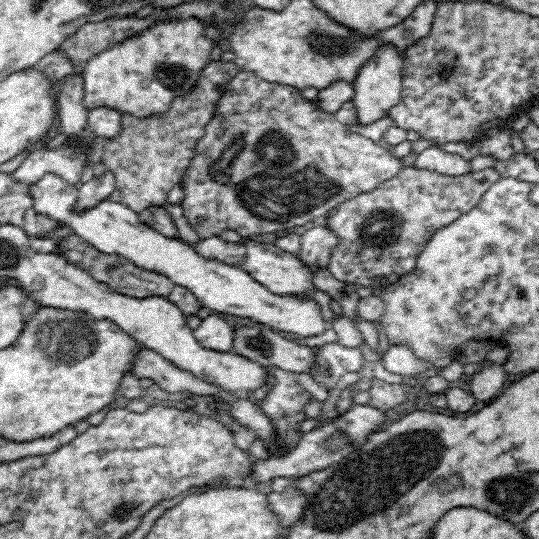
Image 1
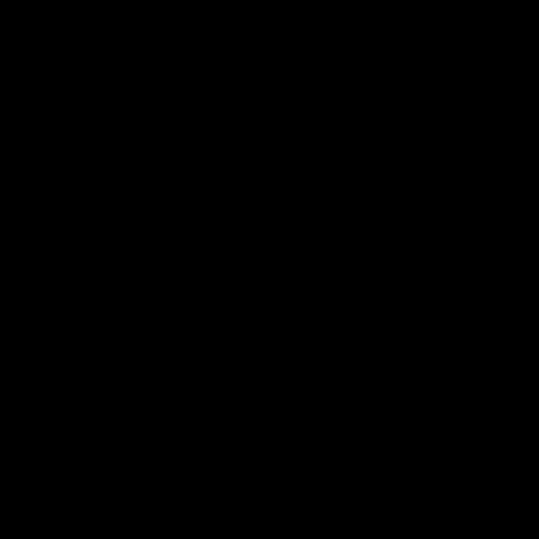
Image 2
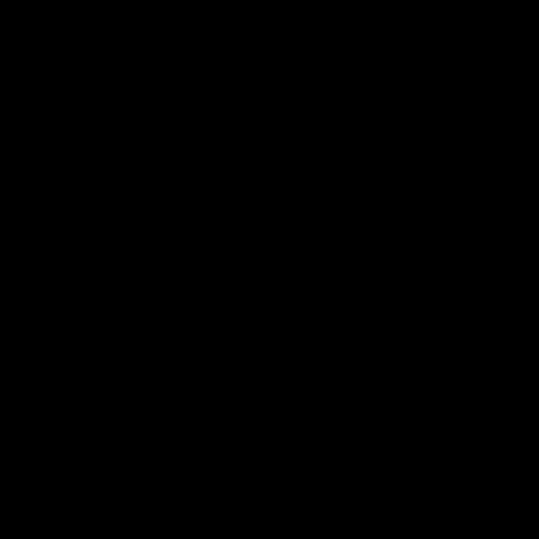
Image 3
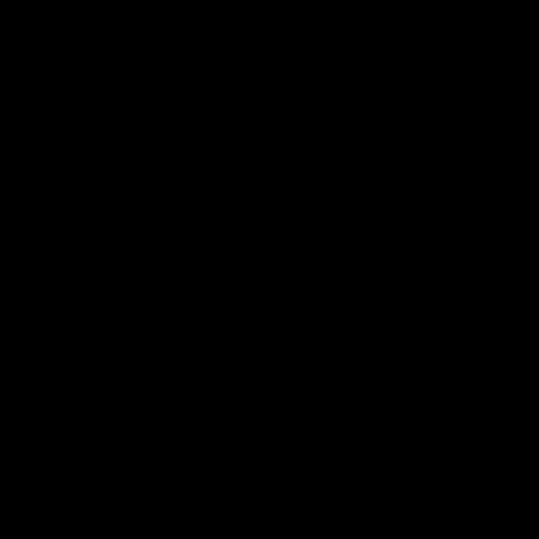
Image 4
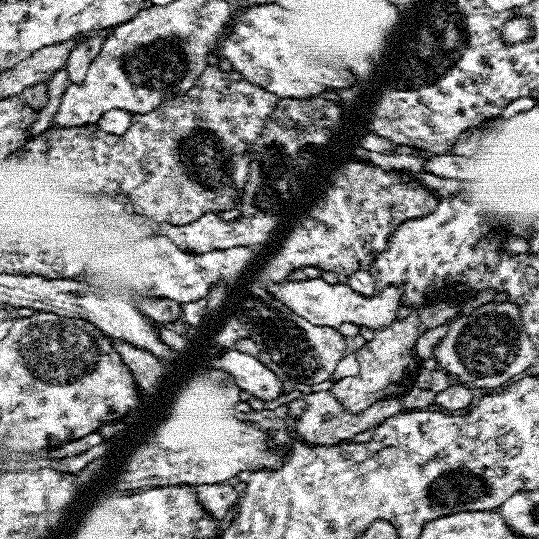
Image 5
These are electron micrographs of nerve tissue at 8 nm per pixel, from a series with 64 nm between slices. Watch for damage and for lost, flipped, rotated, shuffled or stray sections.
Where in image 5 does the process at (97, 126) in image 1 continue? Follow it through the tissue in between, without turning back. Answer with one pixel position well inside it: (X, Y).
(116, 121)

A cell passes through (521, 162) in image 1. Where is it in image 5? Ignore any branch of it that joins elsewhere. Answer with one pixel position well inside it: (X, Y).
(449, 166)

